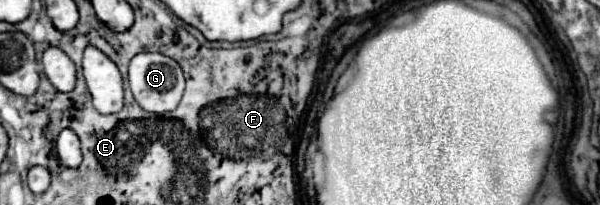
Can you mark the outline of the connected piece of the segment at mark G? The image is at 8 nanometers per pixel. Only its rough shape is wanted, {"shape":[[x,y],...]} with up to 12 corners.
{"shape":[[136,54],[128,80],[152,114],[172,112],[184,74],[164,54]]}

